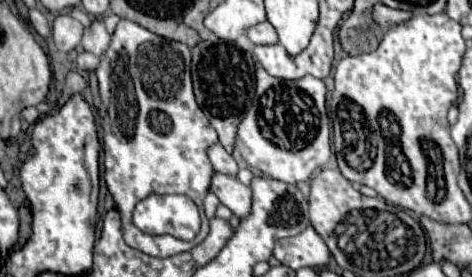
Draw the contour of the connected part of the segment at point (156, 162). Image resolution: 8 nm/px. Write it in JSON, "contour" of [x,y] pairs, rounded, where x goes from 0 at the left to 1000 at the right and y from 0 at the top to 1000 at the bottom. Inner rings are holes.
{"contour":[[[254,72],[220,202],[233,217],[233,245],[237,245],[237,267],[233,267],[237,347],[229,383],[233,491],[220,498],[220,606],[225,606],[220,650],[229,664],[237,715],[246,722],[246,751],[258,773],[263,866],[271,888],[331,931],[356,931],[356,924],[394,910],[441,852],[441,787],[428,765],[428,722],[441,700],[445,628],[453,621],[453,606],[441,578],[436,542],[441,527],[462,513],[458,469],[445,455],[428,390],[411,361],[407,289],[403,289],[403,173],[386,152],[347,144],[343,130],[322,123],[318,108],[301,101],[297,87],[280,72]],[[318,700],[394,700],[398,715],[407,715],[424,744],[424,773],[428,773],[424,845],[407,874],[390,874],[356,845],[343,845],[343,852],[301,845],[301,830],[292,830],[280,801],[280,758],[284,758],[284,736],[314,715]]]}

